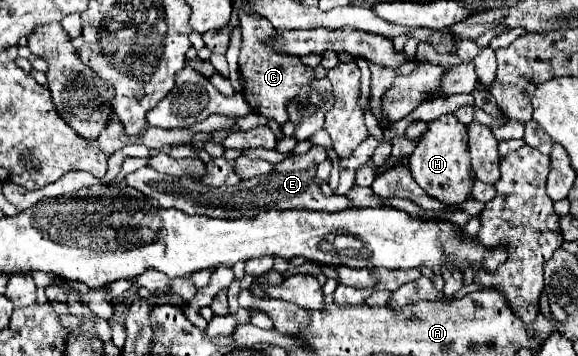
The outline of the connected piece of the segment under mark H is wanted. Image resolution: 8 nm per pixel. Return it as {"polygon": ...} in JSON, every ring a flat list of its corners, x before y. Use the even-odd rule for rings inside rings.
{"polygon":[[441,116,439,120,429,122,429,130,421,136,421,142,415,146,409,168,415,182,435,200,453,206,467,200,471,194,471,178,469,178,469,150,467,150,467,128,453,116]]}

